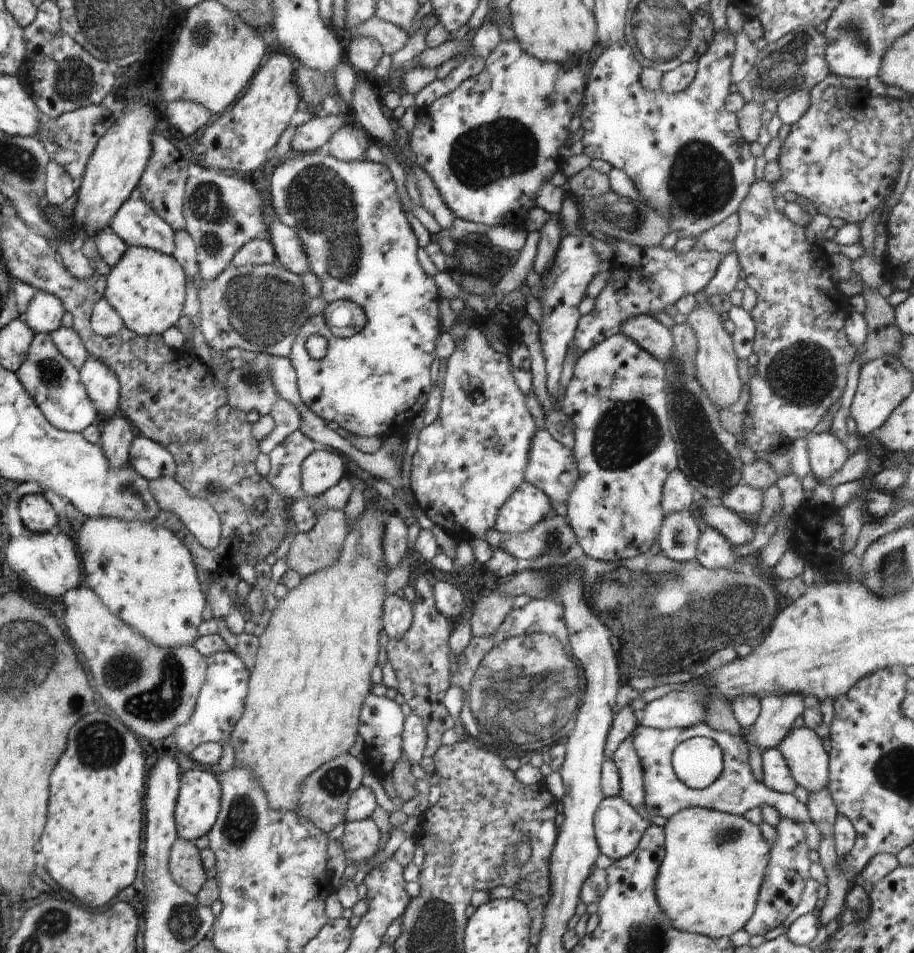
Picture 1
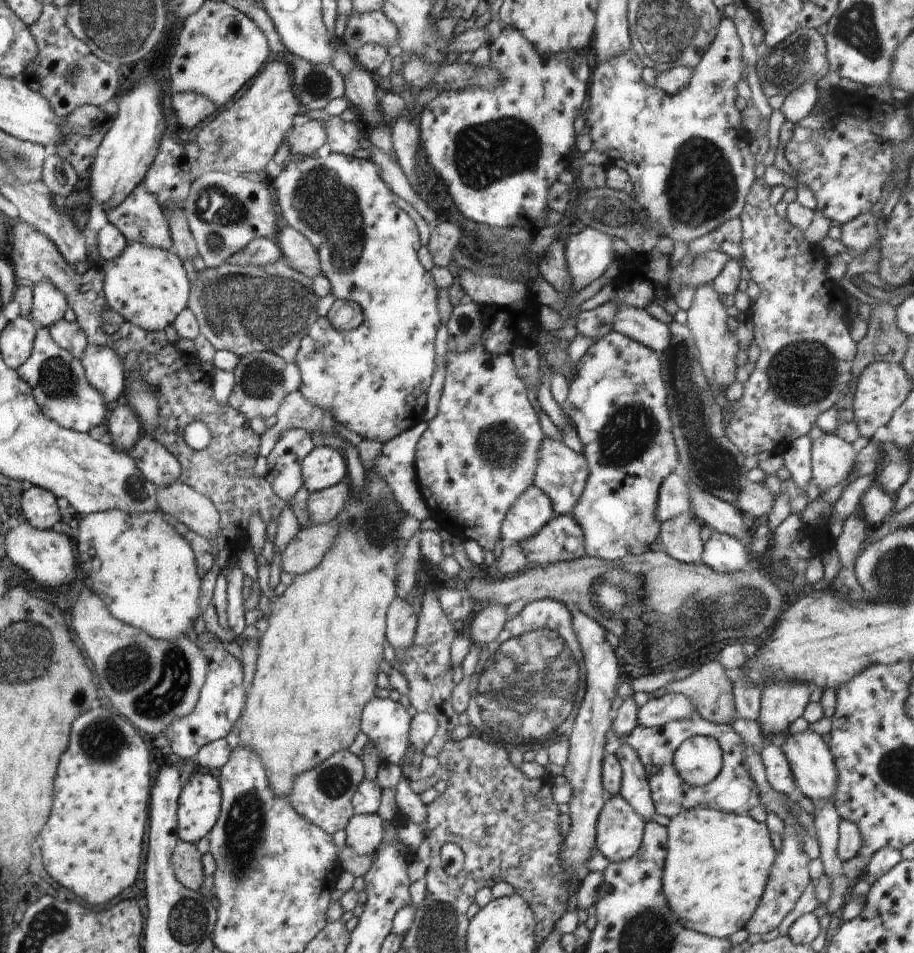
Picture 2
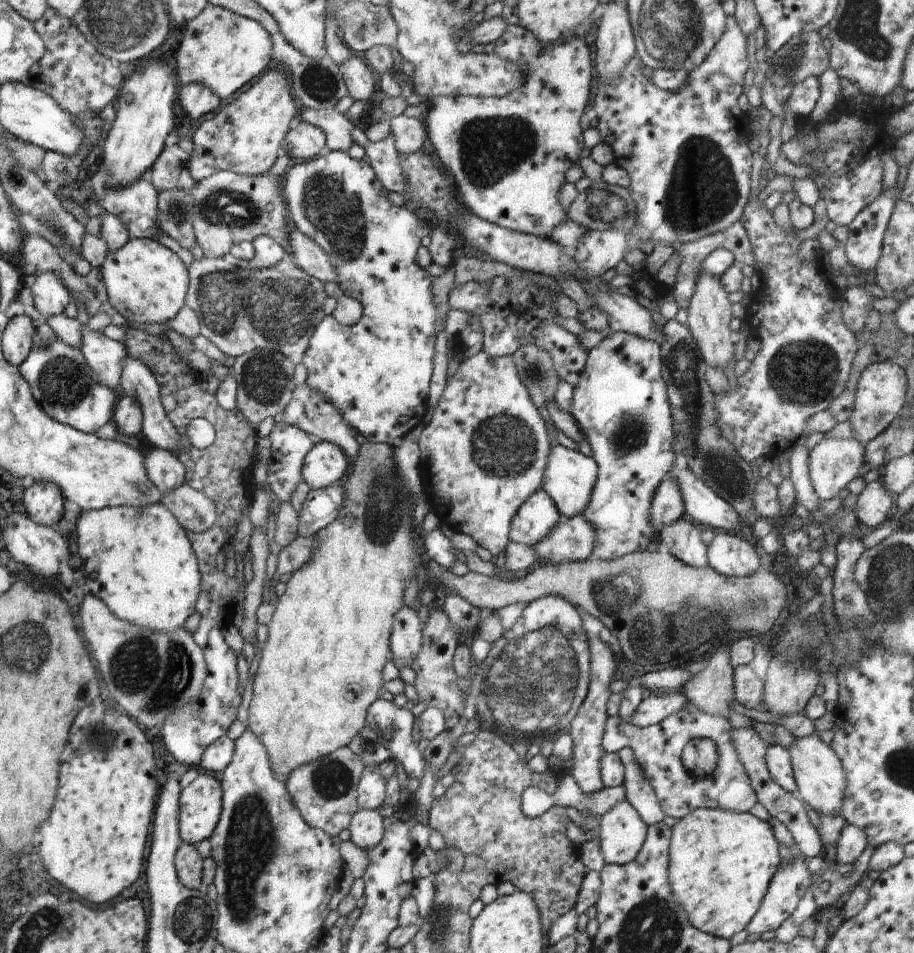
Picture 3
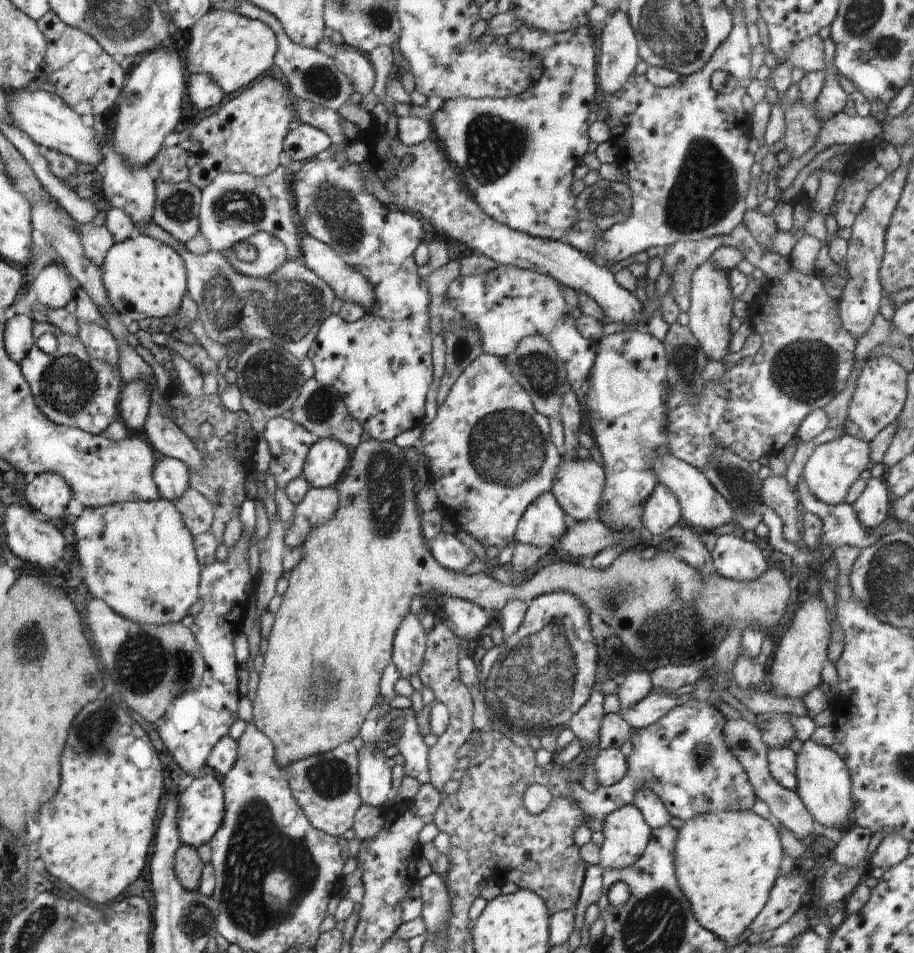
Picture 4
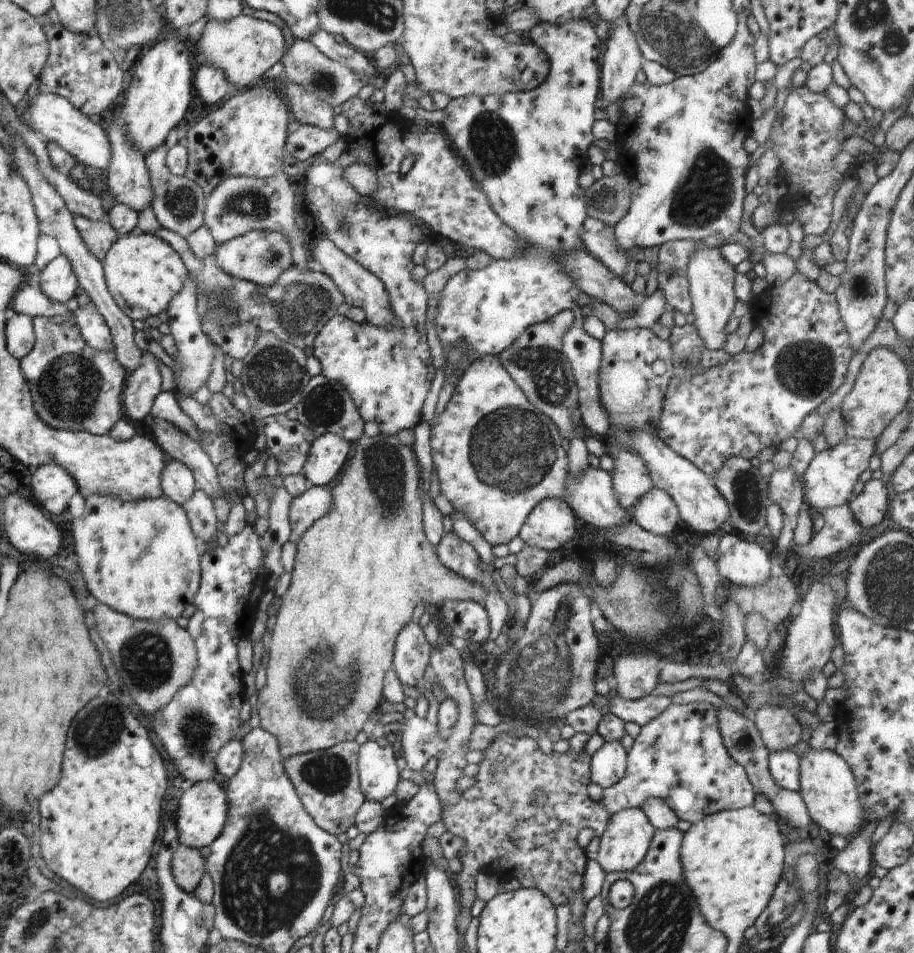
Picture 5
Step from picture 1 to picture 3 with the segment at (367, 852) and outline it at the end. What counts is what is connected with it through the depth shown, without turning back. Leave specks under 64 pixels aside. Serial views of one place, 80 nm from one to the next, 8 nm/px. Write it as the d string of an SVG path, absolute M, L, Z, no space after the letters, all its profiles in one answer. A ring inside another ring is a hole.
M359 809L350 822L350 841L362 851L378 846L384 835L383 822L378 809Z

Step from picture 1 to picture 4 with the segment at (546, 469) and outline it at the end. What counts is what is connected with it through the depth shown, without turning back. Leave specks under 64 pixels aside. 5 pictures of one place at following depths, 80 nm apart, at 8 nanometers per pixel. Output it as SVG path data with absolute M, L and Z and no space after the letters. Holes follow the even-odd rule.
M562 456L562 466L560 466L560 472L556 472L556 482L552 484L551 494L554 494L570 521L600 520L600 500L602 500L604 482L606 482L606 476L603 466L596 464L593 459L581 460L579 457Z

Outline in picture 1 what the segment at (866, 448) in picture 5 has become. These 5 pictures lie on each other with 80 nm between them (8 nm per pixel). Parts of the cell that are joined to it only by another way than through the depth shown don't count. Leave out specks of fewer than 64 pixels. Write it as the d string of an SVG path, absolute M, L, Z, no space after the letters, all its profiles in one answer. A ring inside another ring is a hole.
M829 431L813 433L807 439L811 472L819 483L828 480L834 472L839 472L844 462L850 458L848 448Z

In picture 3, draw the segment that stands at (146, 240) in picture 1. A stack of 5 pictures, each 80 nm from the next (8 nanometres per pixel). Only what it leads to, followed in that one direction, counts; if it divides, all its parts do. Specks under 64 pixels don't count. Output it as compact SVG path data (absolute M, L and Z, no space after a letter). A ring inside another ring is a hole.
M146 177L122 188L104 186L102 208L107 214L116 214L120 222L126 224L131 239L152 238L158 241L161 230L156 224L157 195L150 178Z

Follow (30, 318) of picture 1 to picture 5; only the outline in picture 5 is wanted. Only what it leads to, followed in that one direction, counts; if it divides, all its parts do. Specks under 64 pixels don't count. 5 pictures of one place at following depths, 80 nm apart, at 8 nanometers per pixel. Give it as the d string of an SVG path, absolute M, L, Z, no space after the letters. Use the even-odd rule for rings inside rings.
M64 254L48 263L39 273L39 280L42 292L50 300L63 304L67 304L76 295L76 290L80 289L70 258L66 258Z

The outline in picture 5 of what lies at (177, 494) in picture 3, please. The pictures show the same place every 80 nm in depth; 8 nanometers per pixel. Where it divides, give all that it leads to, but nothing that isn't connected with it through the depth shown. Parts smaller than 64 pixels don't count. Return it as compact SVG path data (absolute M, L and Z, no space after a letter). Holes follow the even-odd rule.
M196 489L192 498L184 502L183 508L187 510L188 520L191 521L192 529L195 530L199 542L204 544L210 542L218 528L213 500L202 490Z

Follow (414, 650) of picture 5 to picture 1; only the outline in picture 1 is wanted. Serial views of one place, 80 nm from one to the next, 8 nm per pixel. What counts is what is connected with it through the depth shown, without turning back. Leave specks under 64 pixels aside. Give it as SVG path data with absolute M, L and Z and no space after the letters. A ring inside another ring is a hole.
M401 593L386 597L382 616L382 627L389 640L402 638L406 634L406 630L411 628L410 624L412 624L413 618L413 605Z

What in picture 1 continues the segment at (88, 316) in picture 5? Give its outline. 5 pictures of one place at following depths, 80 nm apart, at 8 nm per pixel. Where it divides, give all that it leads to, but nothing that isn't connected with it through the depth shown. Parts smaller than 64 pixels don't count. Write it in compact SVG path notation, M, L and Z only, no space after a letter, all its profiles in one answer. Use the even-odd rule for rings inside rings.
M88 354L79 372L82 384L88 390L88 398L96 404L100 418L107 420L114 416L120 405L120 384L116 374L92 354Z

